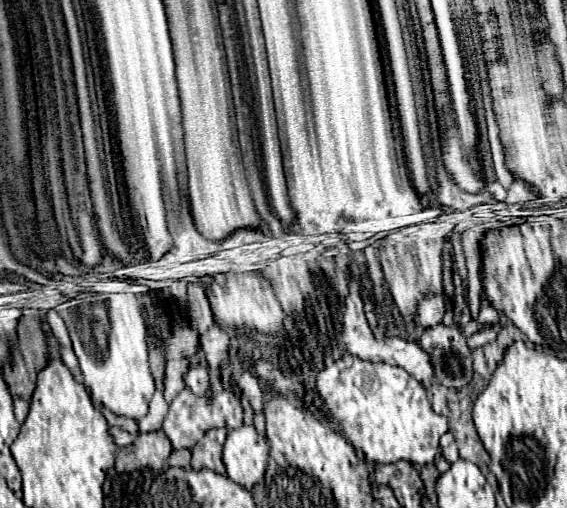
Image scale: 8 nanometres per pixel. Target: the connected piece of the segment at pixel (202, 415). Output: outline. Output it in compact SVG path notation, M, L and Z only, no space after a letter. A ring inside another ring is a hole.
M184 387L178 397L170 403L170 411L162 423L162 433L170 439L174 451L180 449L192 449L196 445L196 441L200 441L206 431L216 429L216 427L226 427L235 429L243 424L243 408L240 399L231 391L225 390L222 393L214 393L212 389L206 389L204 395L194 395L188 387ZM218 395L222 397L218 401Z

